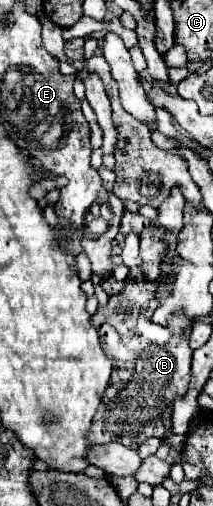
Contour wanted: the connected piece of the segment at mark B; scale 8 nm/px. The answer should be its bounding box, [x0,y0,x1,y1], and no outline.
[88,267,192,449]

